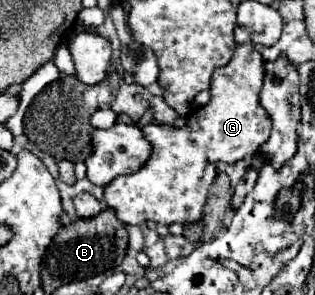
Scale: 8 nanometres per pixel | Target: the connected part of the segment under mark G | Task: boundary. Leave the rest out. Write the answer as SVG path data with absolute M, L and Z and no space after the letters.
M237 45L233 59L225 67L213 71L211 101L205 107L197 107L187 117L185 129L169 125L143 127L143 135L153 147L149 159L139 171L117 177L105 187L105 201L115 209L121 223L141 225L145 221L155 221L163 225L189 225L199 221L207 191L215 179L215 163L237 163L239 159L251 157L271 135L269 113L259 101L263 75L265 61L255 45Z

